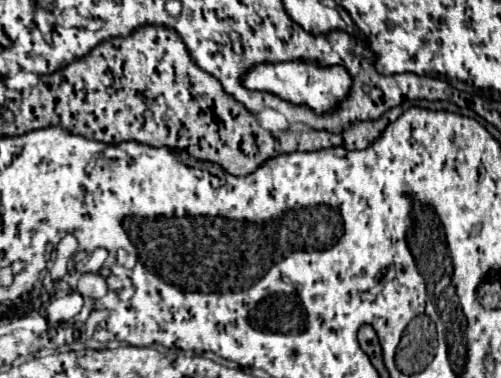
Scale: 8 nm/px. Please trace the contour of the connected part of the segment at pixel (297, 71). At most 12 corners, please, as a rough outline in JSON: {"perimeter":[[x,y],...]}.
{"perimeter":[[308,62],[254,66],[250,90],[328,112],[346,98],[350,76],[342,66]]}

